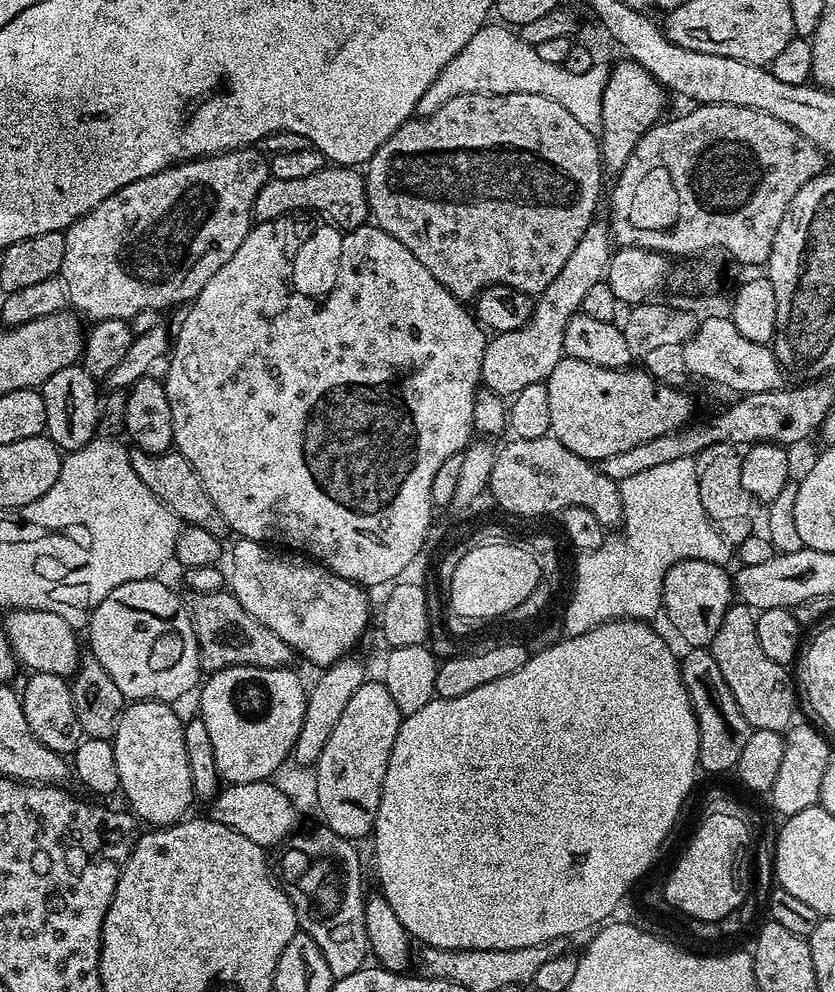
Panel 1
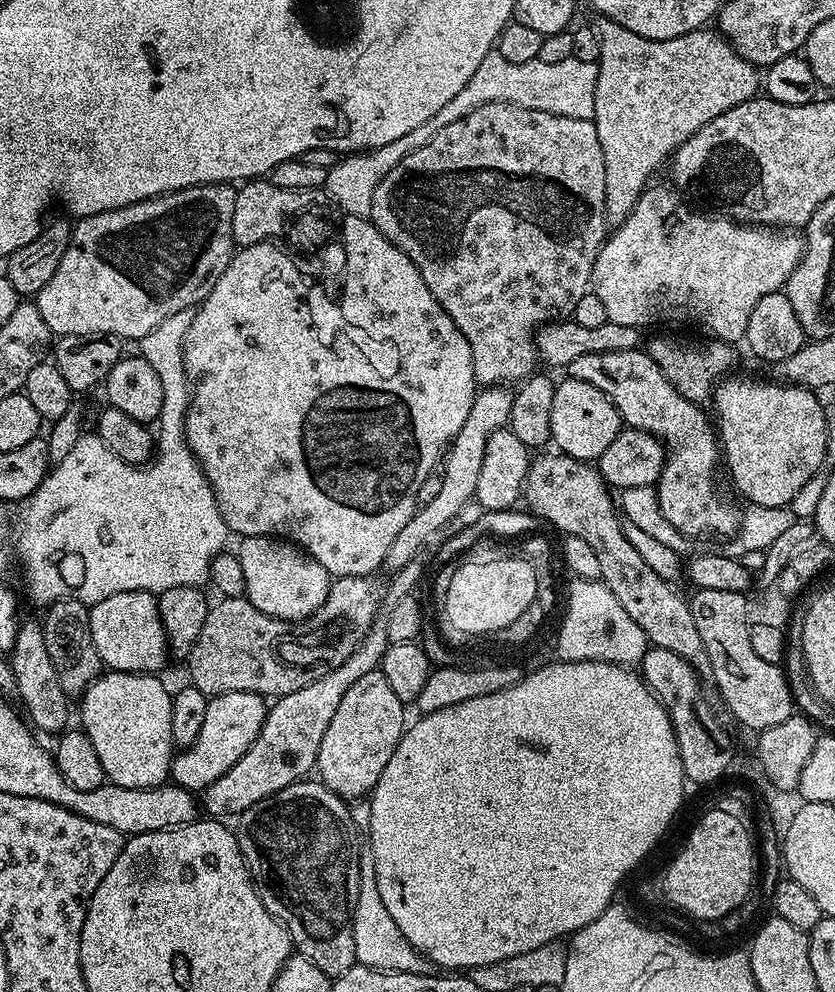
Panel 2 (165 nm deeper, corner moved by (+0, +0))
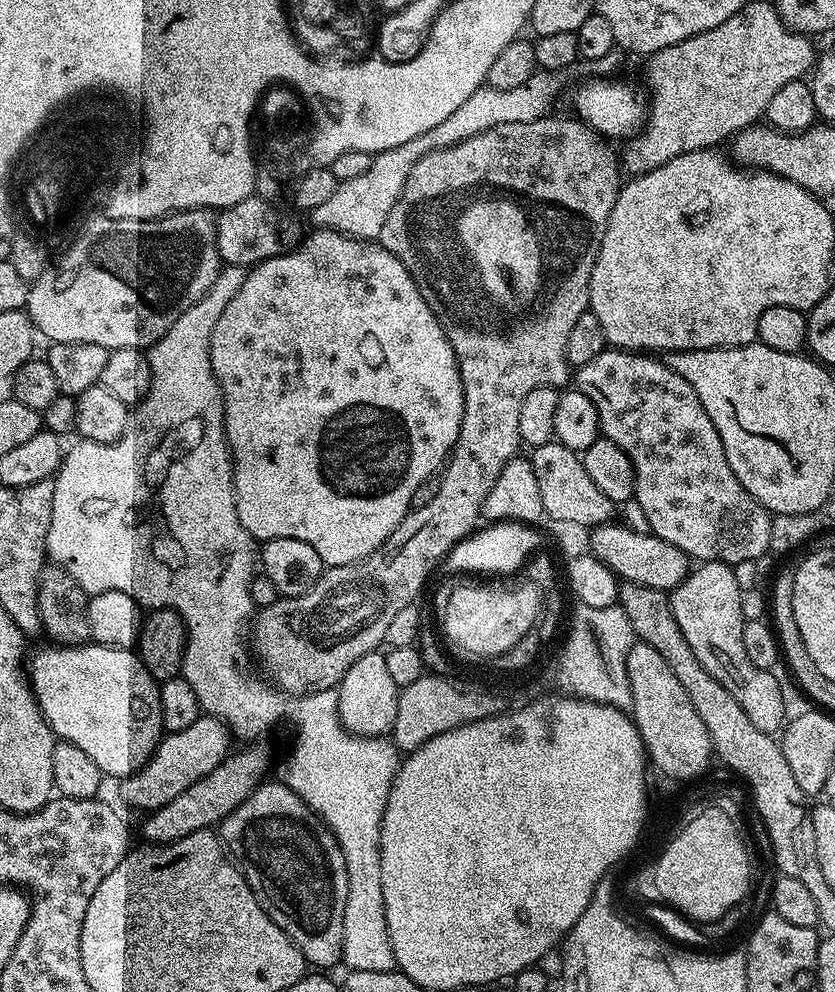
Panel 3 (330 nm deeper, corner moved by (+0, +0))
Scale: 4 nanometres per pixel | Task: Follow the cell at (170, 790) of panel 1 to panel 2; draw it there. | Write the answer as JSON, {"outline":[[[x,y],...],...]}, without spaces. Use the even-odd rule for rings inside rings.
{"outline":[[[105,671],[79,697],[79,727],[94,742],[98,762],[111,783],[156,788],[169,779],[174,745],[170,734],[172,692],[156,674]]]}

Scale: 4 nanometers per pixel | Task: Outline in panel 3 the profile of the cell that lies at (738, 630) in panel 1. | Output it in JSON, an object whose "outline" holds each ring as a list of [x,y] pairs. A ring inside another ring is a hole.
{"outline":[[[710,560],[693,567],[677,588],[671,589],[670,603],[674,622],[678,622],[678,630],[682,630],[682,638],[690,642],[690,650],[694,650],[694,658],[702,662],[702,666],[730,694],[734,694],[738,706],[746,710],[746,718],[758,726],[758,730],[779,733],[786,723],[784,716],[784,692],[776,681],[776,672],[758,670],[746,650],[742,646],[742,626],[745,618],[742,614],[740,587],[734,582],[733,565],[720,564]]]}

